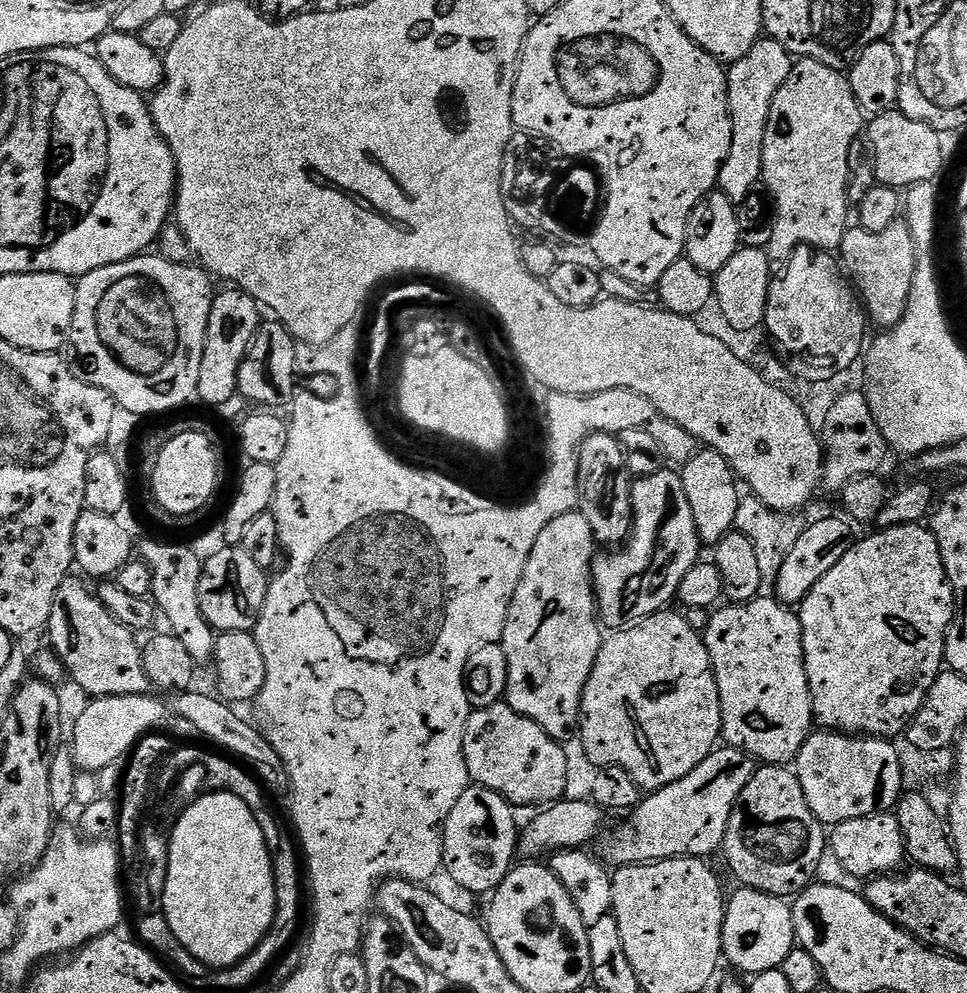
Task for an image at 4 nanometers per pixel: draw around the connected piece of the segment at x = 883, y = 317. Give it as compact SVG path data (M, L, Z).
M907 223L891 224L881 232L849 230L844 233L838 256L842 261L843 271L850 277L863 303L867 319L873 325L881 324L881 329L891 328L904 313L904 304L908 300L916 269L914 242Z

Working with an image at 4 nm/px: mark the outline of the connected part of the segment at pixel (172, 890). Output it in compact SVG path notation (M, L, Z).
M207 791L196 797L183 812L175 817L172 832L168 836L168 868L166 870L166 888L162 899L162 913L168 924L171 939L176 939L194 959L200 964L205 964L208 970L223 970L233 968L239 960L245 960L251 952L258 947L265 935L267 935L275 918L275 874L272 868L273 853L270 851L270 843L263 838L262 829L258 824L258 818L246 806L242 799L229 792Z

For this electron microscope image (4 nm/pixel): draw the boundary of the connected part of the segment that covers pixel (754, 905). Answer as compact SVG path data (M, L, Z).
M737 887L737 892L727 897L722 930L722 953L740 972L754 977L762 970L780 968L786 962L786 954L797 947L792 904L783 896L771 896L753 888Z

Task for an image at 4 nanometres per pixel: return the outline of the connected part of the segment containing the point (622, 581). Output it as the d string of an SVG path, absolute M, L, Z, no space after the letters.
M661 470L650 474L649 476L642 476L631 481L631 495L632 495L632 533L627 539L626 543L619 550L609 551L609 556L603 554L597 555L592 561L592 590L596 594L596 610L605 625L609 624L609 629L619 630L625 626L631 626L637 620L645 620L647 616L653 616L656 612L665 611L669 607L668 603L673 603L676 600L676 591L682 582L682 578L686 578L688 571L692 569L695 564L701 559L700 551L702 545L700 543L700 535L694 526L694 510L690 510L690 502L686 498L686 490L684 483L680 481L679 471Z

